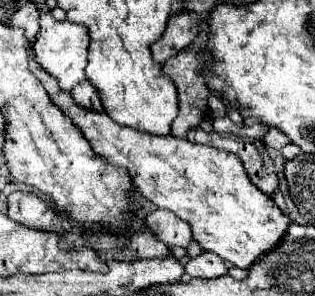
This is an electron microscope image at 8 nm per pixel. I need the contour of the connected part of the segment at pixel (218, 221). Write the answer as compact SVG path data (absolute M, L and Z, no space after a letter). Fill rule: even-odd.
M29 47L29 69L45 85L49 97L57 107L71 117L81 129L93 151L109 165L125 167L133 175L135 189L149 199L155 207L173 211L179 219L193 227L195 241L211 253L217 253L225 263L241 269L249 269L257 259L277 249L277 243L289 229L289 215L283 213L269 195L259 191L247 177L243 163L237 155L213 149L207 145L189 143L173 135L157 137L129 127L121 127L107 113L85 111L75 105L69 91L59 91L57 81L49 77L33 61L33 49Z

